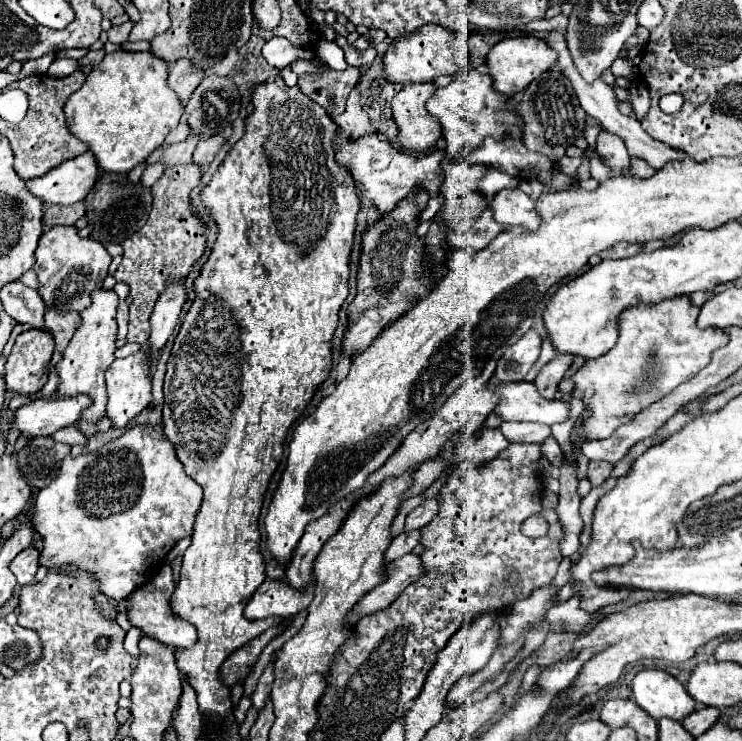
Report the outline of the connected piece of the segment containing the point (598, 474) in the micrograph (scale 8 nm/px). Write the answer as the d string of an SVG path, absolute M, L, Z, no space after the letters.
M591 462L587 470L587 480L591 482L591 486L601 486L609 478L609 470L611 466L607 462Z

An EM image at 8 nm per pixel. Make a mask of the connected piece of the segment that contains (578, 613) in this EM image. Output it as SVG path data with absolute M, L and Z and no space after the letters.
M573 596L573 598L569 598L567 602L561 602L561 604L553 606L553 608L547 612L545 620L549 622L549 626L551 626L553 630L579 632L579 630L583 630L589 622L593 622L595 616L593 616L593 614L585 614L585 610L579 608L579 598Z

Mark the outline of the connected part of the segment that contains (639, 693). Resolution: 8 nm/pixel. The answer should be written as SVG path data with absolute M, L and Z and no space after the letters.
M641 670L633 678L633 698L655 720L671 718L681 722L697 708L685 686L663 670Z

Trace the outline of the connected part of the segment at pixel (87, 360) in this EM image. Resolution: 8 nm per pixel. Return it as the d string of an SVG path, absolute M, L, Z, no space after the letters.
M93 290L91 306L81 310L81 322L77 326L77 334L71 338L67 350L63 352L63 360L57 364L57 374L61 378L61 386L57 396L77 396L89 394L93 398L93 406L85 410L81 422L97 422L105 414L107 406L107 390L105 390L105 370L115 360L115 340L117 340L117 294L113 290Z

